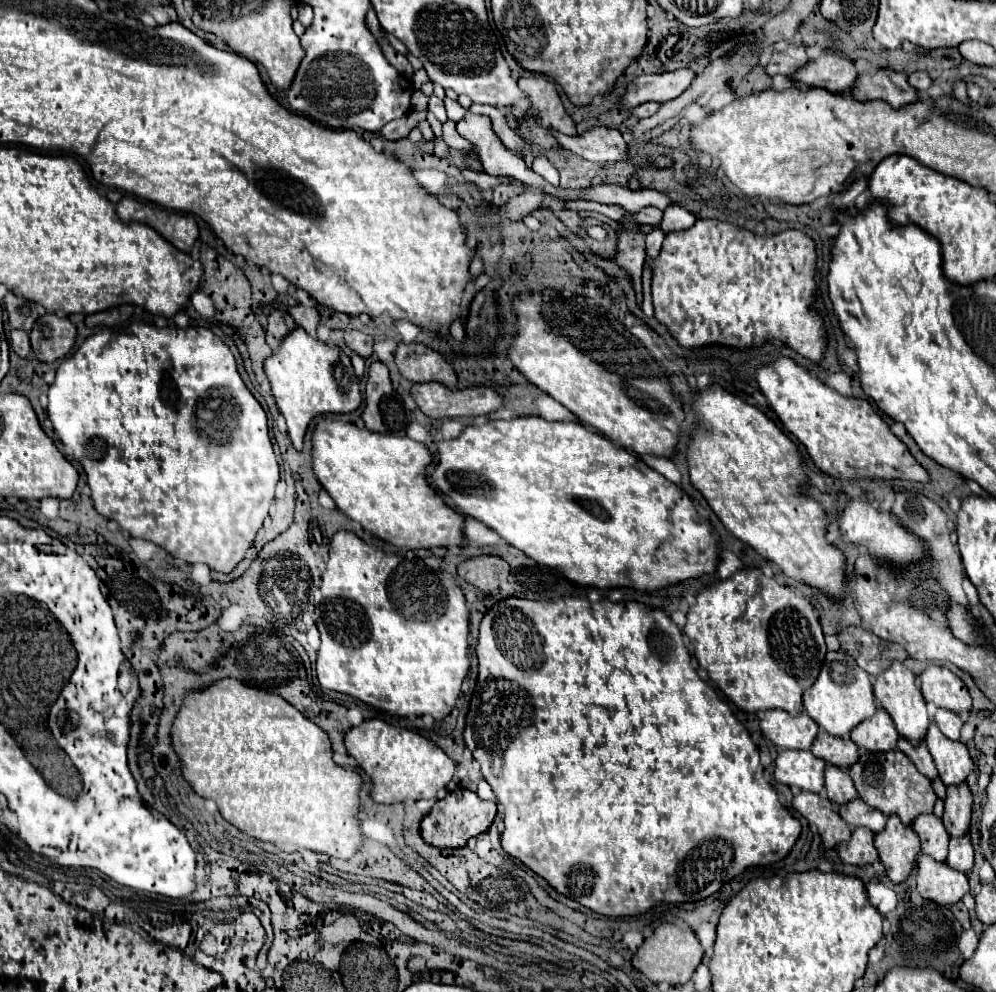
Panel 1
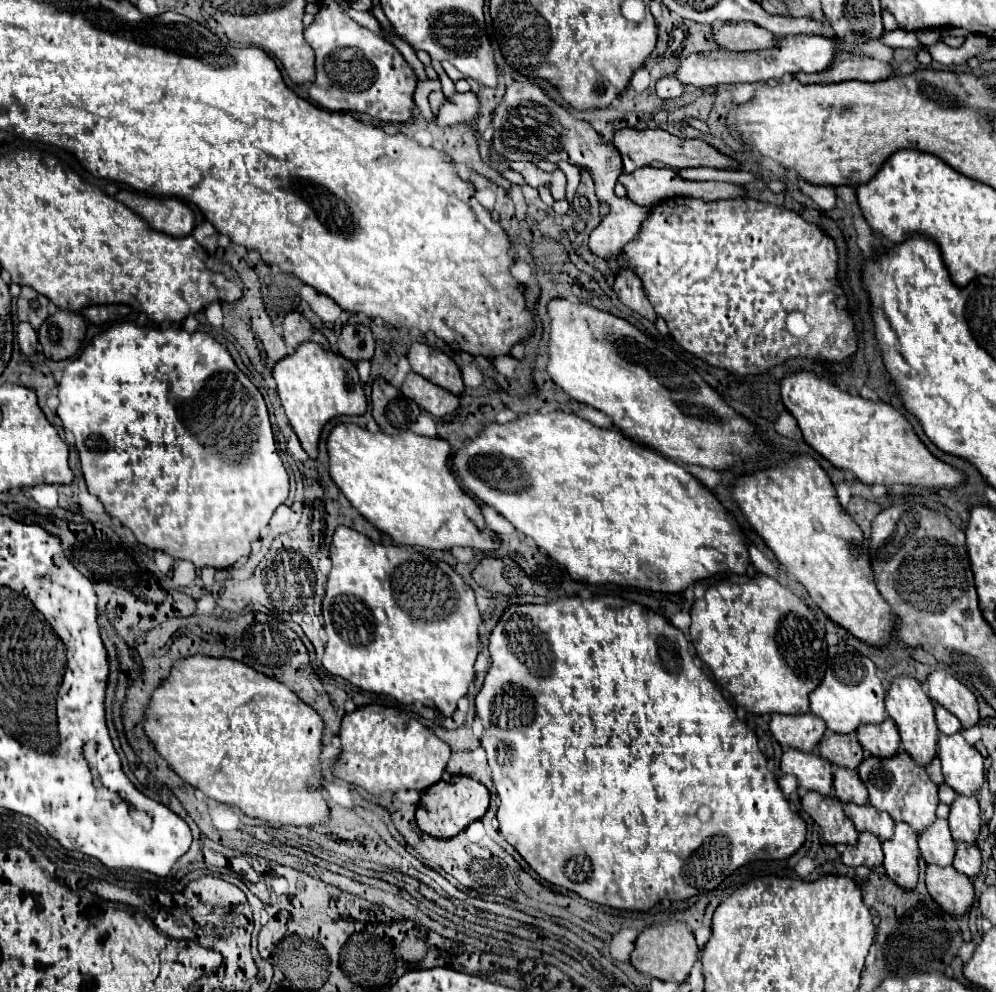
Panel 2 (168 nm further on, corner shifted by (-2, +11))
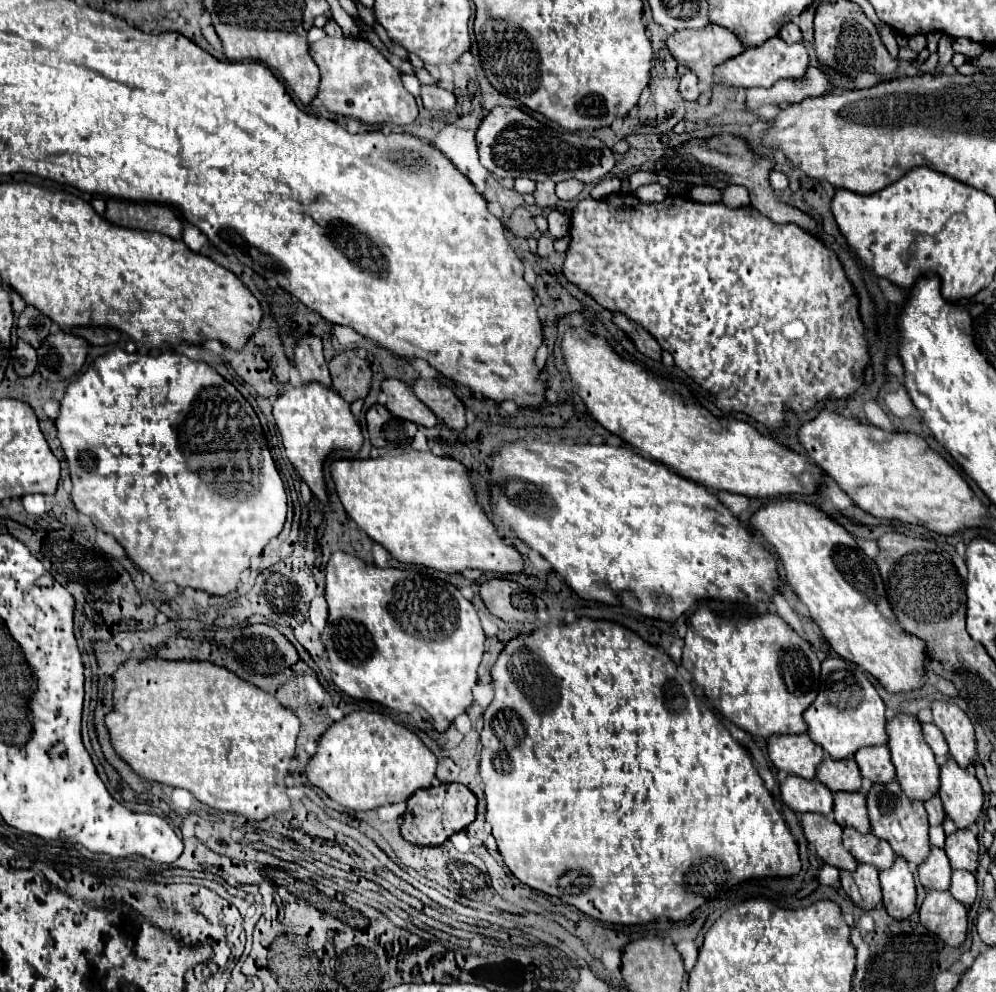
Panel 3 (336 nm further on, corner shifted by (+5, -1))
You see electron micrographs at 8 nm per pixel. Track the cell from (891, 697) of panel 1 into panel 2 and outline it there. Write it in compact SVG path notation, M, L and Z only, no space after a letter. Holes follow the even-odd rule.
M910 675L894 677L886 693L886 711L888 711L888 717L896 721L896 727L902 739L902 749L908 751L920 765L928 765L928 761L936 755L938 727L934 721L934 703L924 693L922 685Z

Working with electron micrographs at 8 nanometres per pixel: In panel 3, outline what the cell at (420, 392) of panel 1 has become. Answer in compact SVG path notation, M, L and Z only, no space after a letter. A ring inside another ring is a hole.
M385 379L381 383L381 391L387 395L385 407L389 413L393 413L399 419L423 425L423 427L435 427L439 419L433 415L429 407L425 407L413 393L409 385L405 385L399 379Z

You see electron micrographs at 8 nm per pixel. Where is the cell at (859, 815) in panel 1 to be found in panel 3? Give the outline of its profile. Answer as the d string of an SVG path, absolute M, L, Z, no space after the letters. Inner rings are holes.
M843 829L843 845L855 857L857 863L867 863L879 871L889 869L895 861L895 853L887 841L877 839L873 833L861 835L855 829Z

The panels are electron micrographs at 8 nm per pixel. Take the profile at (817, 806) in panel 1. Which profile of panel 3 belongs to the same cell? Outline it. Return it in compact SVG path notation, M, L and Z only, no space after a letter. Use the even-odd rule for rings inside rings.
M805 813L801 817L801 827L807 841L815 847L819 859L837 869L857 869L857 861L841 843L841 827L833 817Z

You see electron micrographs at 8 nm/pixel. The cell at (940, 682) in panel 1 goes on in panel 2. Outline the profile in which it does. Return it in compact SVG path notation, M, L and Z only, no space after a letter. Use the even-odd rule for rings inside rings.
M934 669L928 675L930 685L930 699L942 707L946 707L950 713L954 713L962 727L972 727L978 723L978 701L976 695L962 685L954 675L950 675L944 669Z

